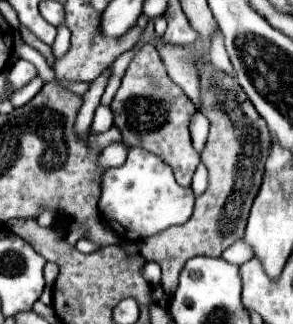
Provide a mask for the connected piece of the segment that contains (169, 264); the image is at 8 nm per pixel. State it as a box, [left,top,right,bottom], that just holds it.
[138,57,272,295]

